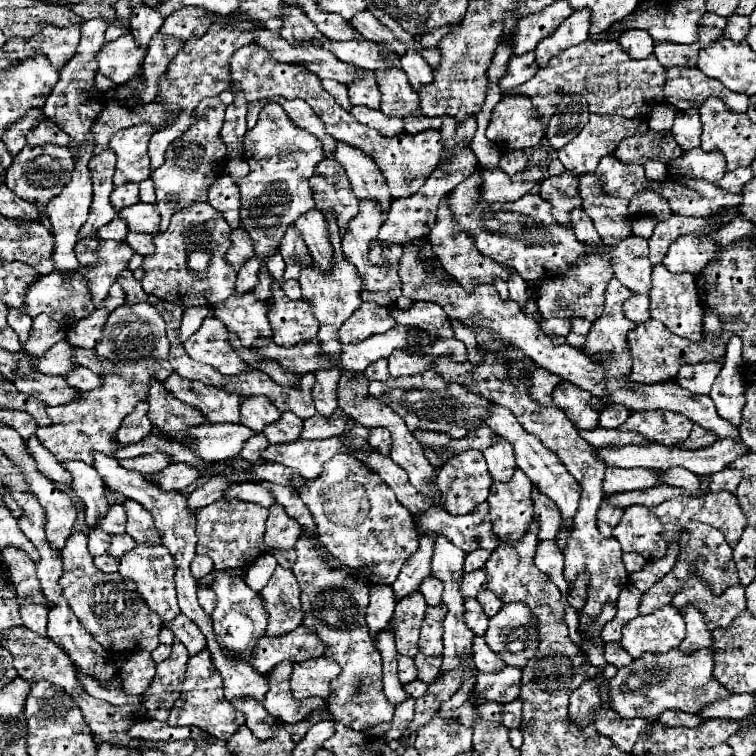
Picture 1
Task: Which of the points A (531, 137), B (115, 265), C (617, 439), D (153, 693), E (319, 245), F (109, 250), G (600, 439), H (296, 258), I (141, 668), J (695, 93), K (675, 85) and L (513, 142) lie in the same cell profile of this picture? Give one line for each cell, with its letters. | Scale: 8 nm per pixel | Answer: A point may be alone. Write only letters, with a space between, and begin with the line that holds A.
A L
B F
C G
D
E
H
I
J K

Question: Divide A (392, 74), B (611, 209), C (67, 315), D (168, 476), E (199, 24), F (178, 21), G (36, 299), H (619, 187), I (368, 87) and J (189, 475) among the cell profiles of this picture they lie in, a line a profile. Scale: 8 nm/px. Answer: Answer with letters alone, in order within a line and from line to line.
A
B
C G
D J
E F
H
I

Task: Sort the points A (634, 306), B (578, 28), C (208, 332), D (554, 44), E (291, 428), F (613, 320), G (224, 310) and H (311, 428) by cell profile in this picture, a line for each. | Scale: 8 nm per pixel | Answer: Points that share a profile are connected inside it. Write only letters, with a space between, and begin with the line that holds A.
A
B D
C
E
F
G
H

